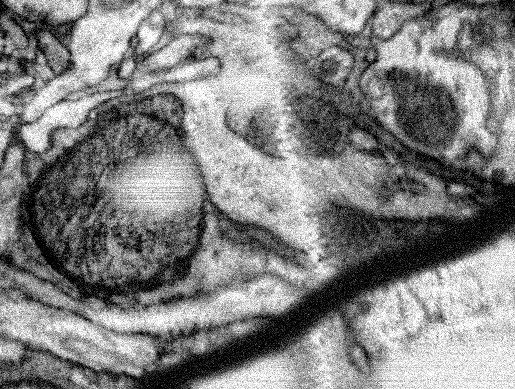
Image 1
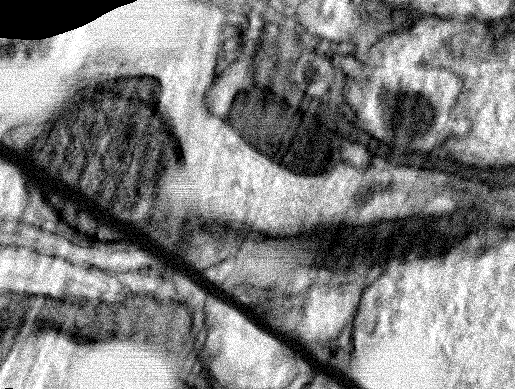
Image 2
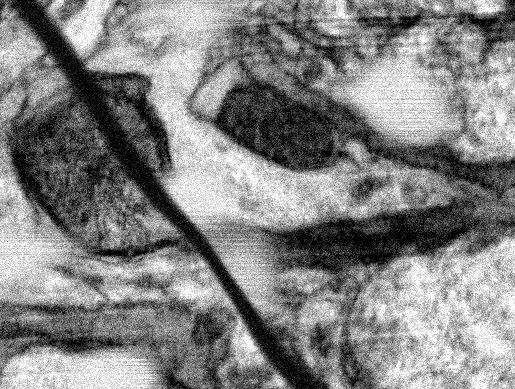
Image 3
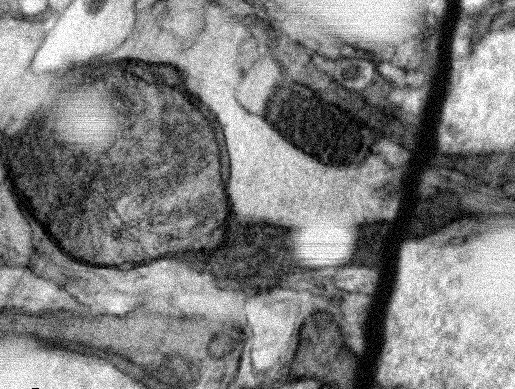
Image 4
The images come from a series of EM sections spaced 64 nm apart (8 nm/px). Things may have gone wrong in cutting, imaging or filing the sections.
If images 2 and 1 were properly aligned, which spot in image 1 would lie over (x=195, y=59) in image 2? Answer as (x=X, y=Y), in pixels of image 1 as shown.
(x=214, y=77)

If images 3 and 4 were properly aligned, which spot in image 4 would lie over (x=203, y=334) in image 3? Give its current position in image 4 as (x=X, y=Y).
(x=216, y=349)

